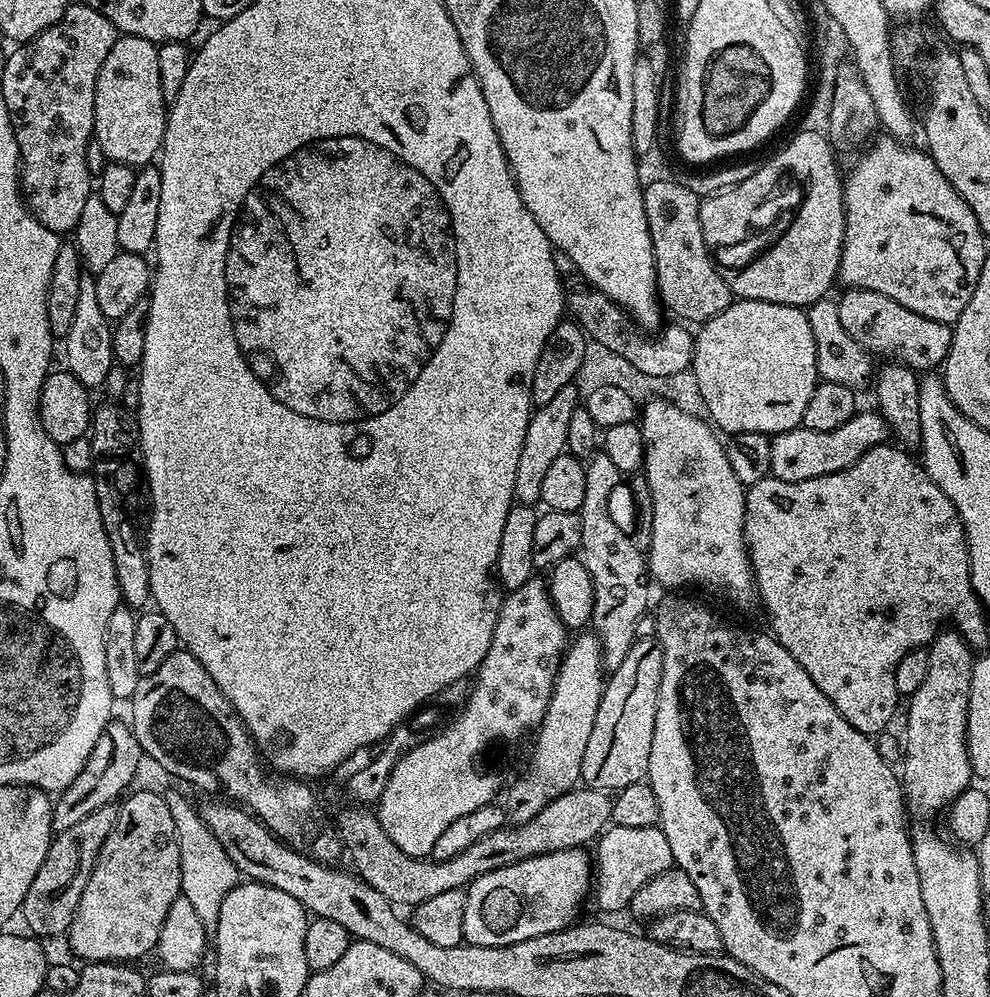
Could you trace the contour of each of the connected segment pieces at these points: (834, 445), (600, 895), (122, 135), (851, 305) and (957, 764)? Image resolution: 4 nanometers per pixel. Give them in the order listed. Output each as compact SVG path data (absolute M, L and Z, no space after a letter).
M876 410L857 411L850 422L842 422L838 430L810 430L801 426L791 428L788 432L778 432L771 437L770 475L782 482L806 482L810 478L822 478L822 474L846 470L854 462L858 462L862 454L885 443L889 436L888 424Z
M612 824L599 833L595 841L594 849L594 898L596 894L596 904L604 912L620 912L631 905L634 894L650 882L650 878L658 878L667 868L673 867L672 851L670 841L666 834L656 824L650 826L618 826Z
M121 35L110 46L102 70L98 70L98 82L94 90L94 126L92 135L102 146L105 157L117 164L148 166L159 157L164 143L166 101L162 94L160 77L160 48L146 38Z
M857 288L843 294L845 296L838 300L838 318L842 318L842 330L850 334L850 338L873 357L888 356L884 358L891 358L908 368L914 368L917 373L928 374L939 369L950 354L953 325L934 322L934 318L922 318L922 314L914 314L914 310L906 310L906 306L894 302L894 298L886 298L886 294L878 294L874 290Z
M941 630L926 651L926 678L907 701L908 729L904 732L902 787L907 811L916 816L943 813L974 780L968 757L968 695L973 649L959 632Z

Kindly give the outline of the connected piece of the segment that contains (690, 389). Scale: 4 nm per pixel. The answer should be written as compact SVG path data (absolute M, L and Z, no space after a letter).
M590 340L586 346L585 357L582 358L582 366L579 367L574 383L581 399L586 399L593 391L602 386L615 386L623 389L637 404L645 403L652 397L661 398L678 405L692 416L703 417L706 414L705 403L702 401L701 390L698 387L698 380L694 378L690 370L672 374L672 376L668 377L642 374L642 372L636 371L623 356L616 354L616 352L609 350L607 346L603 346L594 340Z

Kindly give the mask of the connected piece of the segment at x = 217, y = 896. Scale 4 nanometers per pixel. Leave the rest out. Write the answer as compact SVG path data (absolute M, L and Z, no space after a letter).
M164 790L164 801L170 807L170 816L174 821L174 830L178 836L179 864L180 864L180 889L198 914L202 922L204 932L204 945L202 958L200 959L200 974L207 981L215 981L218 972L217 930L218 914L221 913L221 904L226 894L240 882L237 867L230 861L218 842L217 836L202 822L199 811L194 804L176 790Z

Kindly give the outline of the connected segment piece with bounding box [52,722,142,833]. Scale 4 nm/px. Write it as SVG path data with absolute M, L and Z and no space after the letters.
M109 723L98 742L94 742L94 750L90 750L90 758L78 778L74 778L66 791L55 797L52 806L53 833L70 830L70 826L82 822L86 814L94 814L94 810L107 804L116 804L133 787L132 779L140 768L140 760L142 761L140 743L127 723L116 723Z

